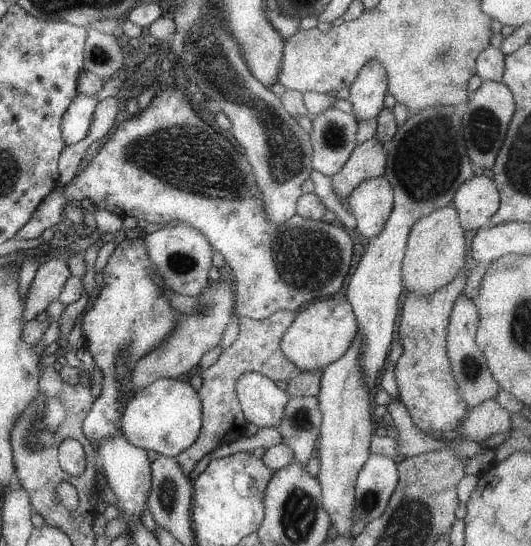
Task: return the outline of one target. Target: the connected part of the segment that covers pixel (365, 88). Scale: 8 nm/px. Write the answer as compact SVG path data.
M376 59L367 60L350 85L347 100L352 104L352 116L357 120L376 118L387 92L386 69Z

